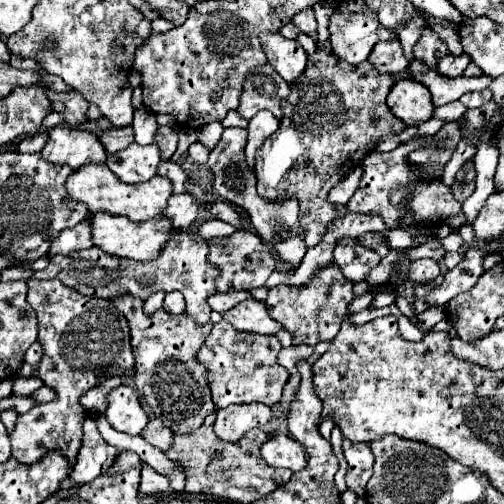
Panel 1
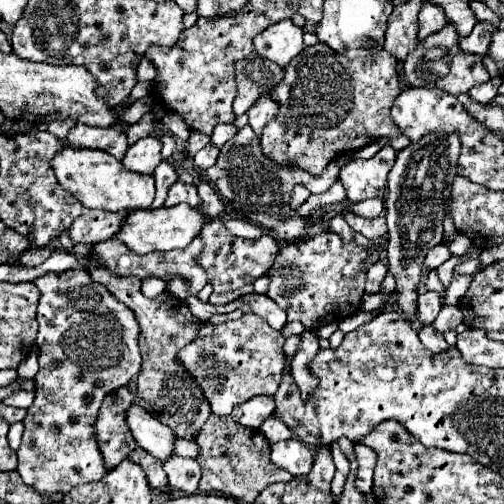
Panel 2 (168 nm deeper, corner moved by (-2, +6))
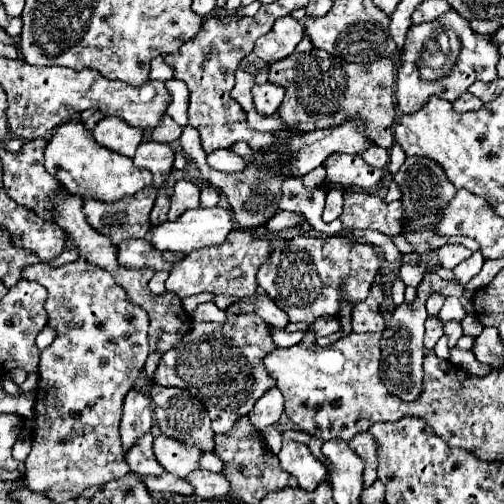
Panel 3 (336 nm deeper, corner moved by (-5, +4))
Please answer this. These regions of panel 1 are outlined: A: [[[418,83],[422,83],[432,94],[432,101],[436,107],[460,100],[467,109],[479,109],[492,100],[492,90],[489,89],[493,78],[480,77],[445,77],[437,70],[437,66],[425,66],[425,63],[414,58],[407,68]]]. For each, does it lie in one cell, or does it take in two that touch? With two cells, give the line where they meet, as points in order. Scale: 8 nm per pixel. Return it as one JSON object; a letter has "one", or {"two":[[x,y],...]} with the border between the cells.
{"A":{"two":[[488,88],[466,92],[460,99]]}}

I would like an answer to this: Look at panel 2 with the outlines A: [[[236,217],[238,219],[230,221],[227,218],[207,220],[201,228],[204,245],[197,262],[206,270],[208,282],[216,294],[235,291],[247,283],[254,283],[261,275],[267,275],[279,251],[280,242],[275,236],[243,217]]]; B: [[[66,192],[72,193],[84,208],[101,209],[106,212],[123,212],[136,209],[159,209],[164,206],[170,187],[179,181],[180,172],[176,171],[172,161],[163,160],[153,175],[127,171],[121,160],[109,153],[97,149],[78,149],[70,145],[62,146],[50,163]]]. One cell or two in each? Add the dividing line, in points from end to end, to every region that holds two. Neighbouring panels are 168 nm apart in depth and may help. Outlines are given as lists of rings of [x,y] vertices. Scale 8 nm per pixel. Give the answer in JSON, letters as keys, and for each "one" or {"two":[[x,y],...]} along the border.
{"A":{"two":[[224,219],[223,224],[225,228],[234,235],[252,239],[265,233]]},"B":{"two":[[153,175],[155,191],[150,208]]}}

